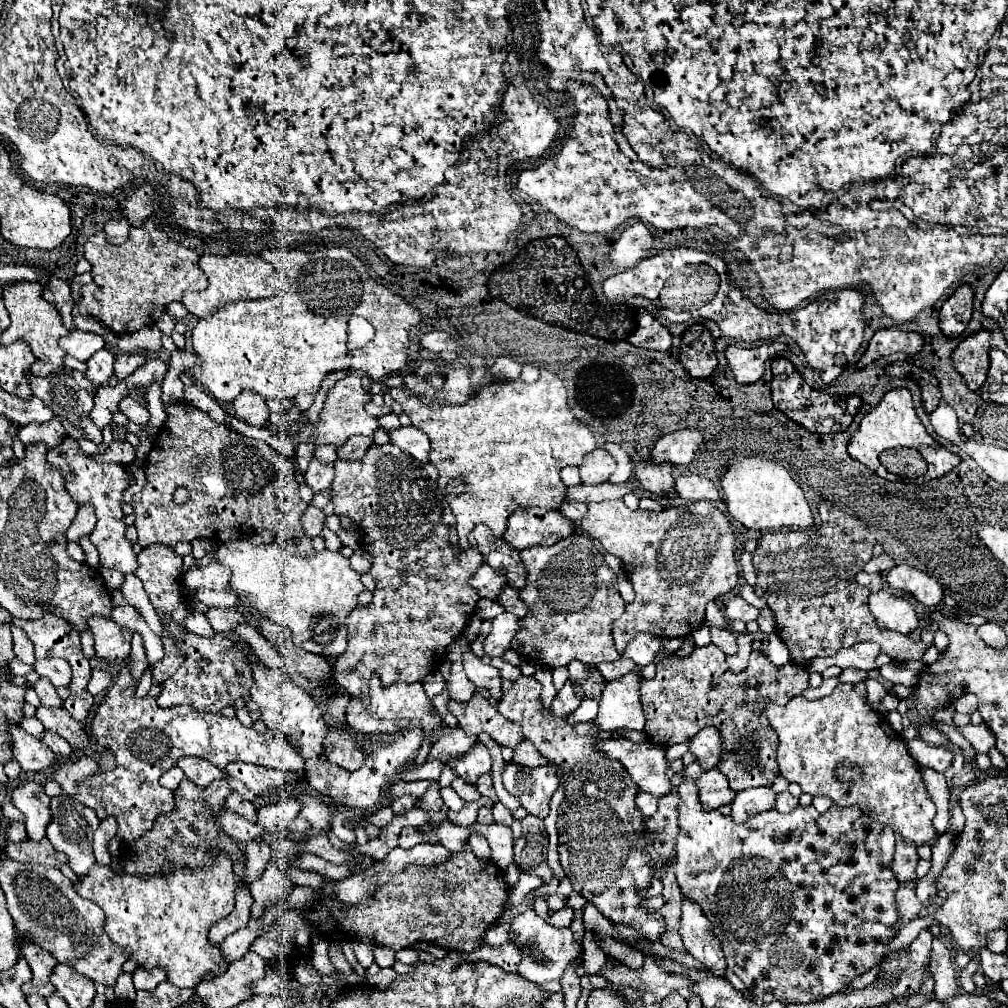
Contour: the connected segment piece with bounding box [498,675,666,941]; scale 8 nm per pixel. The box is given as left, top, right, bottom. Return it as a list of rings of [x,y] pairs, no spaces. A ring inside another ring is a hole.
[[[520,675],[498,701],[498,711],[522,725],[524,737],[566,775],[566,797],[558,809],[558,855],[566,877],[576,893],[586,897],[606,919],[634,929],[648,941],[662,941],[666,921],[660,911],[642,905],[644,891],[654,879],[650,865],[650,839],[646,835],[646,817],[636,807],[638,785],[632,781],[620,761],[610,759],[596,749],[602,729],[594,721],[568,725],[566,717],[556,717],[542,705],[542,685],[534,677]]]

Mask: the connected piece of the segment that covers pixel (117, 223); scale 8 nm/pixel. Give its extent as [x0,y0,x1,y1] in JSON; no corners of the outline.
[104,217,130,245]

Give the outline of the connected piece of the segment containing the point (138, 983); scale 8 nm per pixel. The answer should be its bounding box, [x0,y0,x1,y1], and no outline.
[132,967,166,989]

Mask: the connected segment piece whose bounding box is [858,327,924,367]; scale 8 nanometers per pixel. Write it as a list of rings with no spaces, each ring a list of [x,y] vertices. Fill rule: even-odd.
[[[896,327],[890,329],[880,329],[874,333],[874,337],[870,339],[870,345],[866,349],[866,353],[862,355],[862,359],[858,361],[858,367],[866,367],[868,363],[872,363],[874,359],[878,359],[880,355],[890,355],[896,351],[904,351],[904,353],[918,353],[924,345],[924,335],[916,333],[916,331],[900,331]]]

